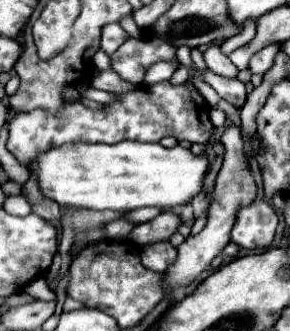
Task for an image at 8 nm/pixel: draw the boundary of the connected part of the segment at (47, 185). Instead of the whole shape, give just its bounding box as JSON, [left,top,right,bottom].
[37,140,209,210]

